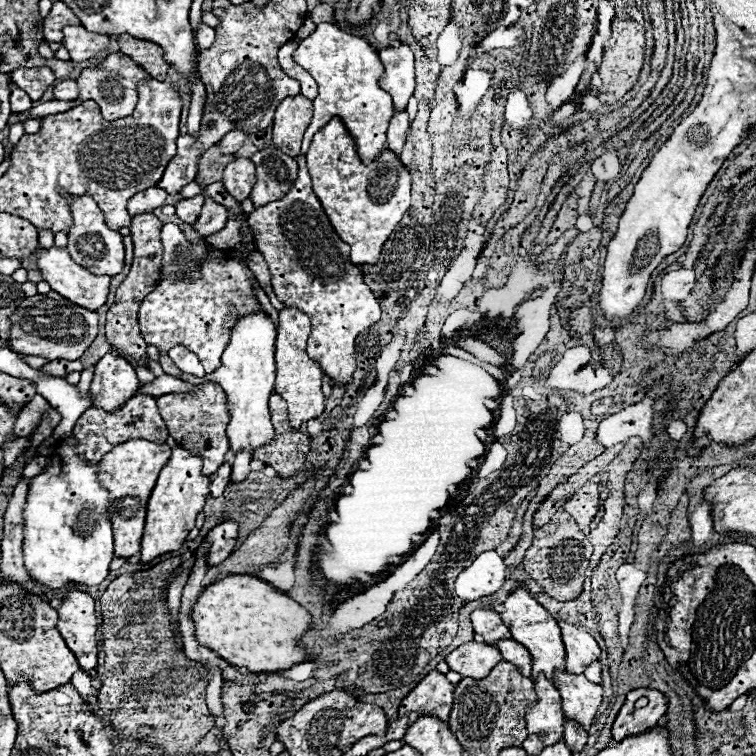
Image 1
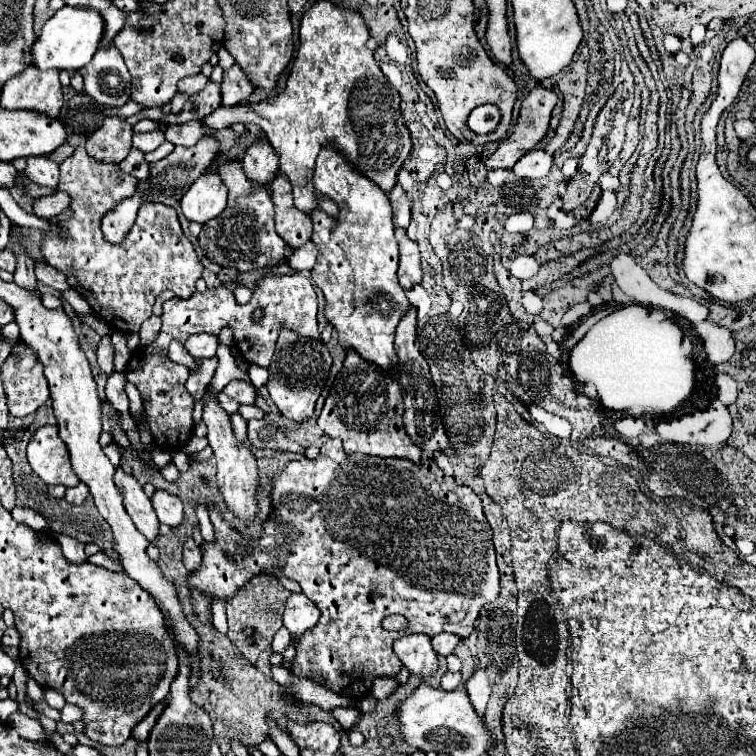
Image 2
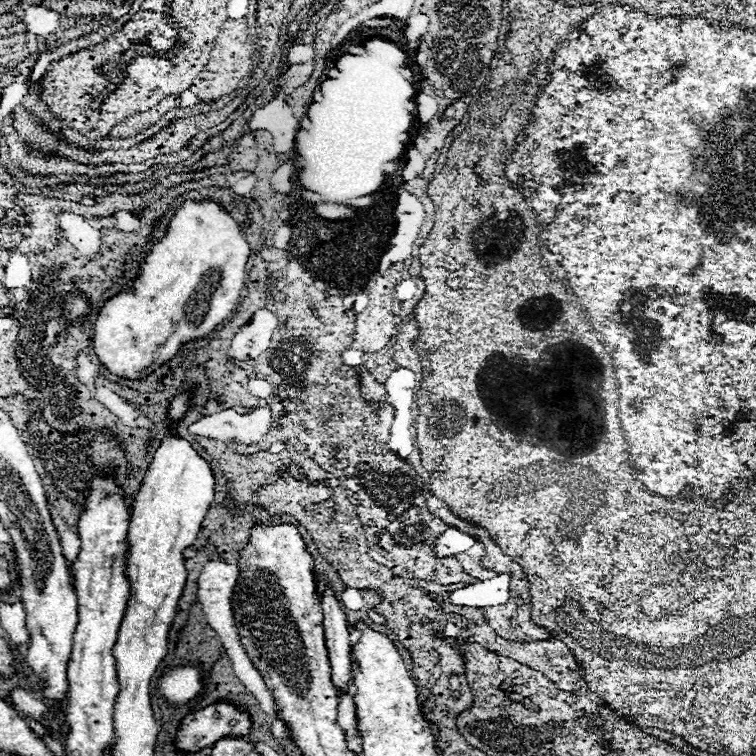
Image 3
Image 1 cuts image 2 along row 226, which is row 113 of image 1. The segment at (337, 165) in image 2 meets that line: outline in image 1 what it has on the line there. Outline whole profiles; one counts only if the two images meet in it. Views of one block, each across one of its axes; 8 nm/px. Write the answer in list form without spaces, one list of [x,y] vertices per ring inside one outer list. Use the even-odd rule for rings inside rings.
[[[322,22],[314,30],[314,34],[310,34],[310,38],[298,44],[292,58],[318,82],[318,96],[314,98],[314,118],[303,136],[301,154],[308,151],[312,134],[322,130],[332,118],[338,116],[356,138],[358,156],[364,164],[370,164],[376,156],[380,156],[388,148],[386,130],[390,118],[394,116],[394,106],[392,98],[378,86],[378,78],[384,72],[378,52],[372,50],[366,40],[342,32],[336,24]]]

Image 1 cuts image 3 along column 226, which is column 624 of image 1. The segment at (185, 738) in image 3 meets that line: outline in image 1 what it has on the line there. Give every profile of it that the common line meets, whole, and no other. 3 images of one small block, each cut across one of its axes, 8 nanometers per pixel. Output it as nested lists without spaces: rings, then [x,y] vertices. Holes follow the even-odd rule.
[[[636,688],[628,692],[626,702],[620,714],[616,716],[616,722],[612,724],[612,740],[620,742],[628,736],[636,736],[652,730],[658,724],[658,720],[666,714],[666,708],[668,708],[668,700],[660,690]],[[642,698],[646,698],[646,704],[636,708],[636,702]]]

